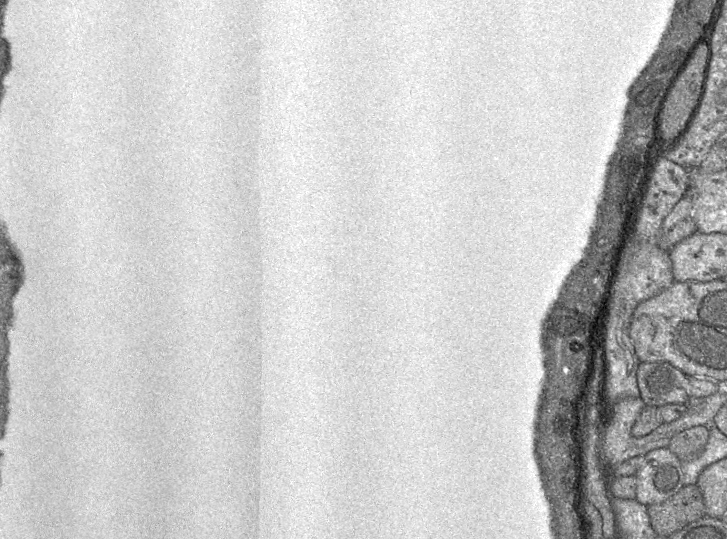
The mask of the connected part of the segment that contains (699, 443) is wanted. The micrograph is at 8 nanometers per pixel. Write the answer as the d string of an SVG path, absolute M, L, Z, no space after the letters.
M696 426L682 431L669 442L668 449L683 463L697 458L703 451L708 438L708 426Z

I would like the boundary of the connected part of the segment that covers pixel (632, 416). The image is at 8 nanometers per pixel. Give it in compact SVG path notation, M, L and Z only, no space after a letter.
M628 397L611 406L608 405L607 414L611 411L611 417L607 418L604 428L606 448L612 450L616 436L618 444L644 444L655 439L654 431L641 438L632 435L632 428L645 406L647 405L640 397Z

